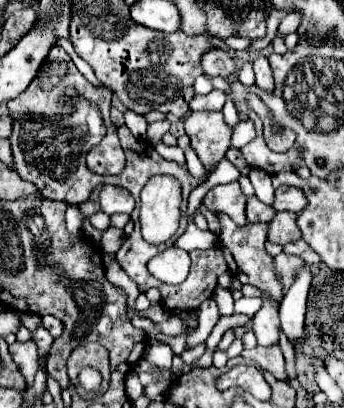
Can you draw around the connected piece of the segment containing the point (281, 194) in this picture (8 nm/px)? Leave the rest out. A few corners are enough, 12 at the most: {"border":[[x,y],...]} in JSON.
{"border":[[299,187],[275,191],[275,211],[299,213],[307,205]]}

